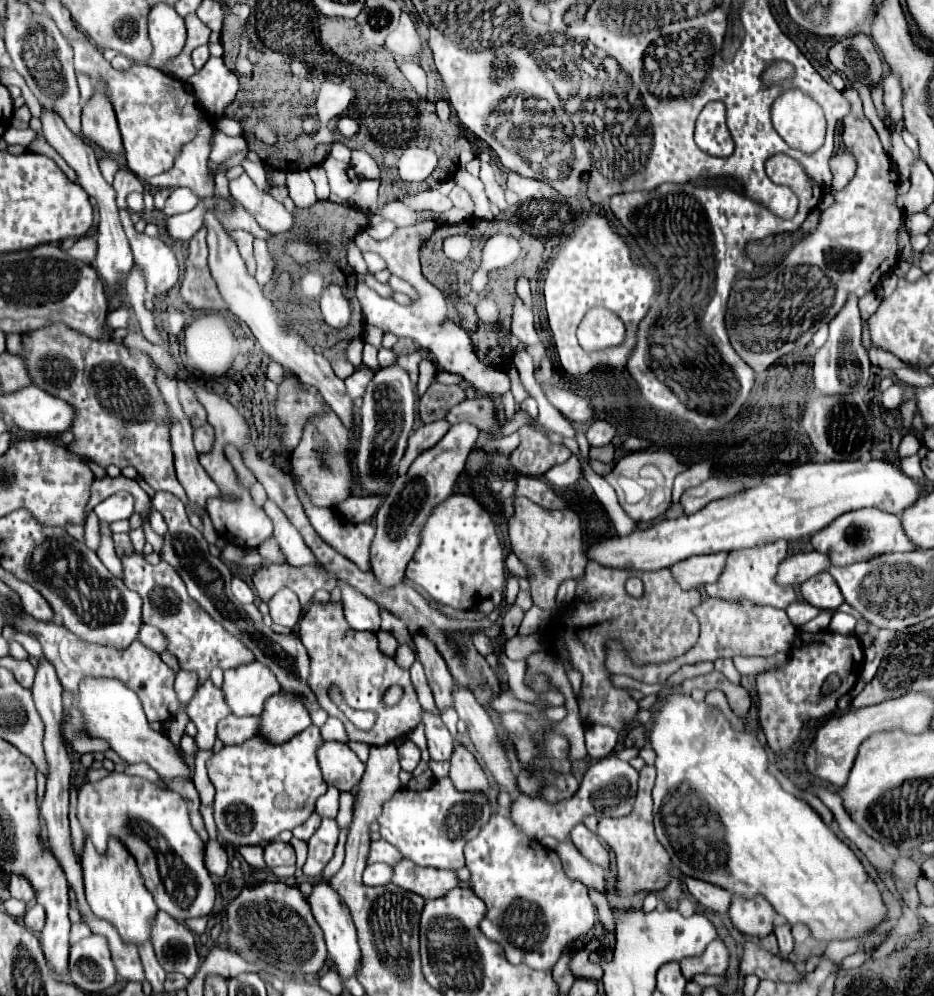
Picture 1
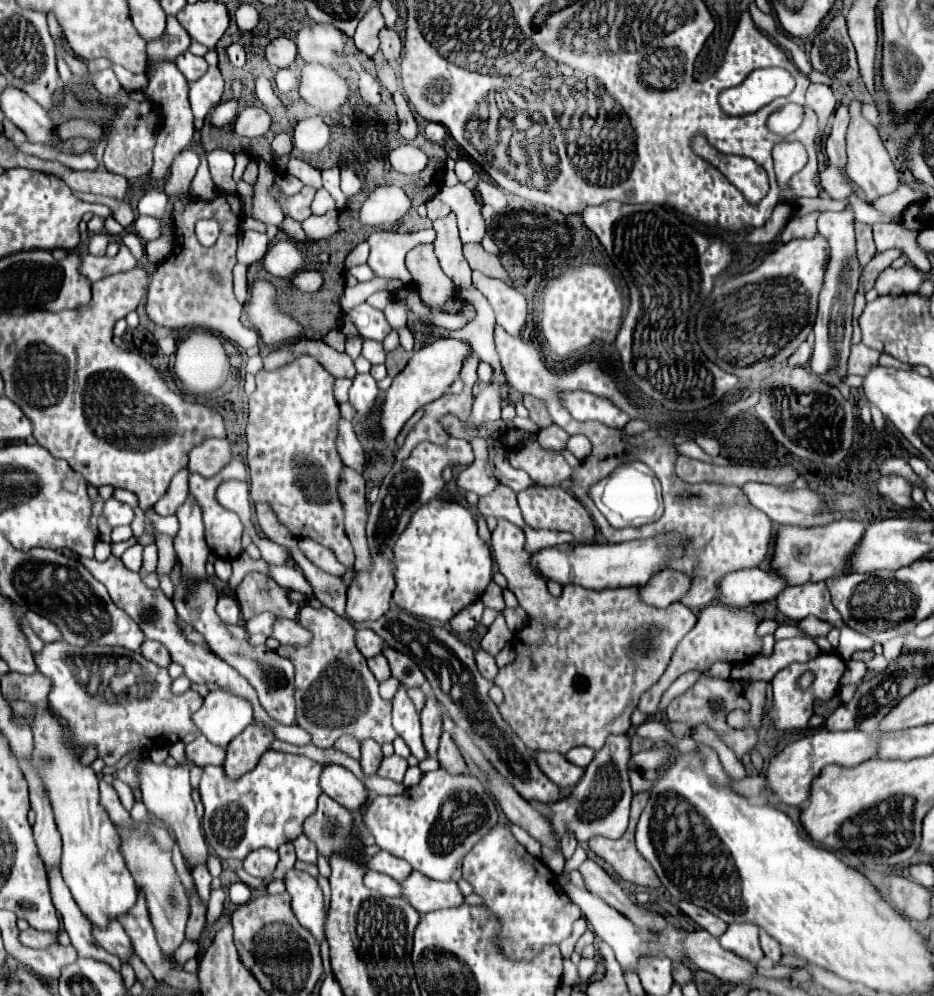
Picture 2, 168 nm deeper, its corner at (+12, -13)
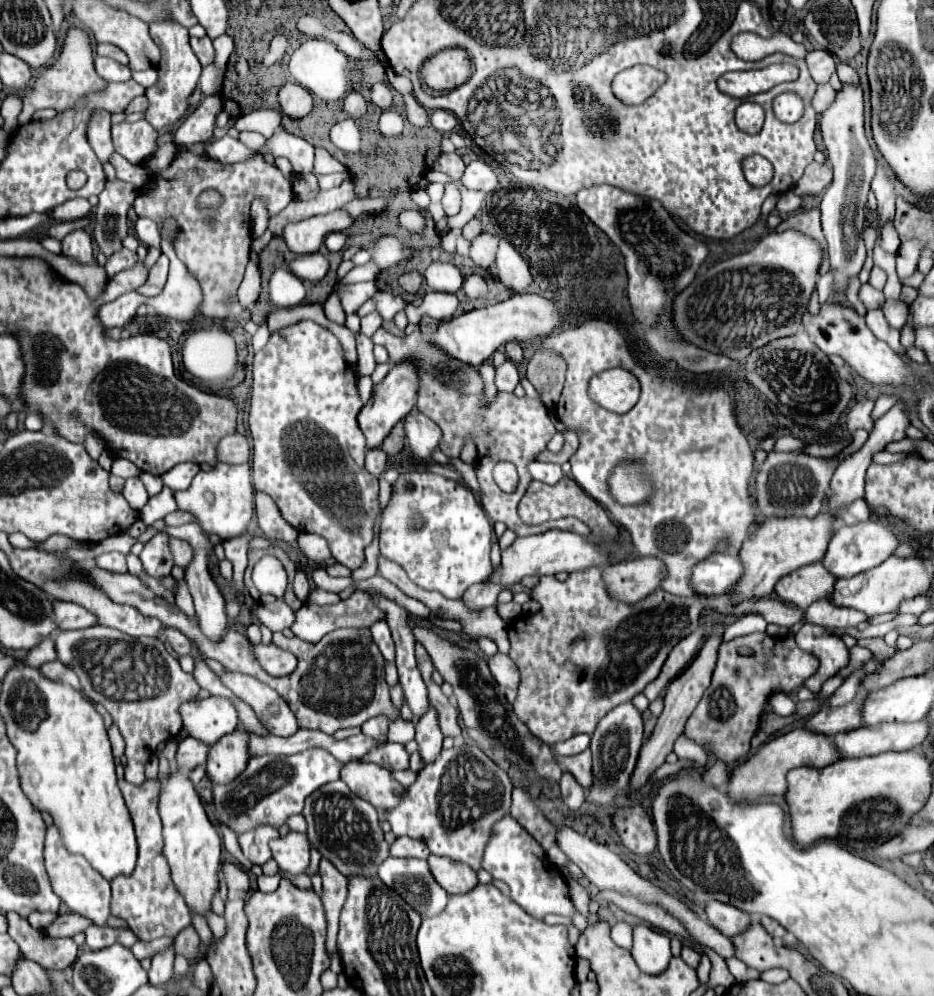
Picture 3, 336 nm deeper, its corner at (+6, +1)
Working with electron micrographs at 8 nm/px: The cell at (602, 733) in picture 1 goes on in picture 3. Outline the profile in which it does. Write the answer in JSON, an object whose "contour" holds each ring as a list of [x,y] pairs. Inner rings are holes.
{"contour":[[[575,735],[575,737],[571,737],[569,741],[557,743],[557,745],[553,747],[553,751],[555,751],[557,755],[563,755],[563,757],[567,757],[567,755],[577,755],[577,753],[581,753],[581,751],[585,751],[585,749],[589,747],[589,741],[591,741],[589,735]]]}

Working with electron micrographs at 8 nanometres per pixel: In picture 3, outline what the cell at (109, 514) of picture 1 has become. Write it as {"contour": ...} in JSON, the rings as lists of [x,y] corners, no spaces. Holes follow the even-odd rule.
{"contour":[[[131,477],[131,479],[125,481],[123,497],[127,499],[127,503],[129,503],[135,511],[139,511],[139,509],[147,503],[147,499],[149,499],[149,495],[147,495],[147,491],[145,491],[145,487],[143,487],[143,483],[141,483],[139,477]]]}

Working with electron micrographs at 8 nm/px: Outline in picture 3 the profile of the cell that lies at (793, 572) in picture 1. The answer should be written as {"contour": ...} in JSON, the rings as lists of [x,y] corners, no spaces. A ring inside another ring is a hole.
{"contour":[[[713,553],[693,567],[693,589],[701,595],[725,595],[741,581],[743,567],[737,553]]]}

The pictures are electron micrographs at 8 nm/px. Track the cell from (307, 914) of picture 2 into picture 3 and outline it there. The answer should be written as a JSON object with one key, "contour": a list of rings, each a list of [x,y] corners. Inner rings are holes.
{"contour":[[[291,831],[287,837],[279,837],[269,843],[273,851],[273,859],[277,861],[281,871],[291,875],[307,873],[309,869],[309,841],[303,833]]]}

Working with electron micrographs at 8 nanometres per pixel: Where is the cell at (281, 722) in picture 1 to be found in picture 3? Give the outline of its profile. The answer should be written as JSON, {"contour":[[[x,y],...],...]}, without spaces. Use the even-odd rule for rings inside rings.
{"contour":[[[235,729],[233,733],[221,737],[207,757],[207,777],[211,783],[229,783],[241,771],[245,771],[249,759],[249,733]]]}

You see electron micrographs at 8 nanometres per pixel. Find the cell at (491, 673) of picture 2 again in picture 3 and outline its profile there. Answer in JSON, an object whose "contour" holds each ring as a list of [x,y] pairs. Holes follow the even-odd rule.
{"contour":[[[495,653],[493,657],[489,657],[489,669],[501,687],[513,687],[513,689],[517,687],[519,671],[517,671],[517,665],[511,661],[509,655]]]}

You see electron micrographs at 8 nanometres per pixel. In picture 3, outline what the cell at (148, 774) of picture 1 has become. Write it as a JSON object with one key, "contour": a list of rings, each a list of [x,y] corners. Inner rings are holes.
{"contour":[[[93,625],[87,629],[73,629],[73,631],[61,631],[55,637],[55,651],[57,651],[57,659],[59,661],[71,661],[69,667],[79,675],[81,681],[81,689],[83,695],[93,701],[103,705],[109,715],[113,717],[113,723],[119,727],[123,739],[125,739],[125,757],[127,757],[127,765],[125,765],[125,779],[131,785],[141,785],[145,781],[143,775],[143,767],[147,763],[147,759],[155,753],[155,747],[165,739],[165,733],[169,737],[177,737],[183,723],[181,723],[181,701],[183,699],[195,699],[199,693],[199,685],[193,679],[193,675],[185,673],[179,665],[179,661],[167,651],[165,643],[161,639],[153,639],[153,637],[129,637],[117,629],[109,629],[109,627],[101,627],[101,625]]]}

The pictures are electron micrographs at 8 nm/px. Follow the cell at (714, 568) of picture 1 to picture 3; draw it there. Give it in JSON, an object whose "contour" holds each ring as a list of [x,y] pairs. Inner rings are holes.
{"contour":[[[657,557],[627,559],[603,569],[609,593],[625,603],[637,603],[661,587],[665,565]]]}

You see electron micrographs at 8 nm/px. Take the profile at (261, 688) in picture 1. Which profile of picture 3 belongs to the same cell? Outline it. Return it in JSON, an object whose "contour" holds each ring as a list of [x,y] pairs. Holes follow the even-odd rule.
{"contour":[[[211,695],[201,701],[187,701],[179,711],[183,717],[183,729],[207,745],[213,745],[239,725],[237,707],[227,697]]]}

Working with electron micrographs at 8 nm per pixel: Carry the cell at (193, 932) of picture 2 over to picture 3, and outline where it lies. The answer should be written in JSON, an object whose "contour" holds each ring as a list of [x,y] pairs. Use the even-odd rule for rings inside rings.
{"contour":[[[193,925],[185,927],[177,937],[175,937],[175,953],[185,955],[187,959],[193,959],[197,955],[197,947],[199,947],[199,935],[195,931]]]}

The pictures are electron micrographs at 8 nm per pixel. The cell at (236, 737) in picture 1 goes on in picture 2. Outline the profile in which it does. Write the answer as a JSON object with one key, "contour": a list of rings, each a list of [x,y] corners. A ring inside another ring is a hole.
{"contour":[[[199,735],[193,743],[185,745],[185,757],[189,763],[197,767],[207,765],[221,765],[223,763],[223,747],[215,747],[213,743],[207,743],[203,735]]]}

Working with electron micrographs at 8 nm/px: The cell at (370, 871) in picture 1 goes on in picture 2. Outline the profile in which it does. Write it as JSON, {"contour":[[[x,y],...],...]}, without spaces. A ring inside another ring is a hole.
{"contour":[[[367,871],[365,873],[365,883],[367,887],[379,891],[381,895],[385,897],[397,897],[397,899],[405,899],[403,897],[403,889],[401,889],[401,883],[383,875],[383,873],[377,873],[377,871]]]}

